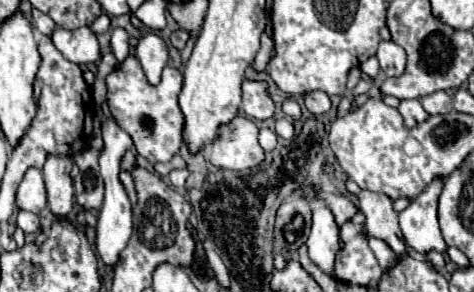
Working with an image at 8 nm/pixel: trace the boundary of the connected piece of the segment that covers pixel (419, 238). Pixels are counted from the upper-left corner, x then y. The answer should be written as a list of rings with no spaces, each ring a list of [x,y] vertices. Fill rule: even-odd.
[[[435,179],[419,199],[415,199],[405,211],[399,213],[399,227],[407,245],[411,245],[419,253],[427,253],[431,249],[445,251],[445,243],[437,223],[437,199],[443,187],[443,179]]]

